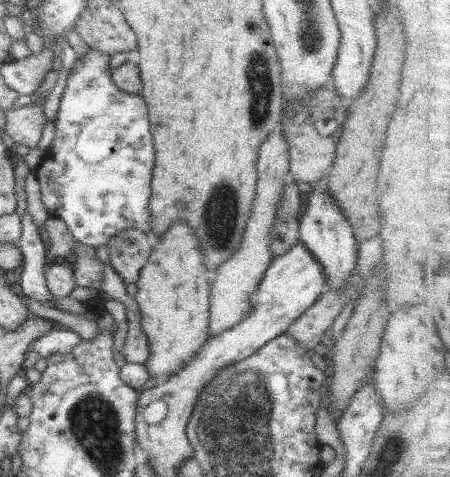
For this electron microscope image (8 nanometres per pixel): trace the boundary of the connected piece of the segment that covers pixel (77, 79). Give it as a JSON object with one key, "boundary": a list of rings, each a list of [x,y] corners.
{"boundary":[[[90,47],[74,61],[54,120],[55,139],[34,171],[40,184],[41,202],[50,216],[65,222],[78,243],[95,248],[107,246],[114,235],[126,229],[140,229],[148,234],[152,231],[149,199],[155,147],[147,104],[141,96],[125,93],[114,84],[109,60],[110,56]]]}

